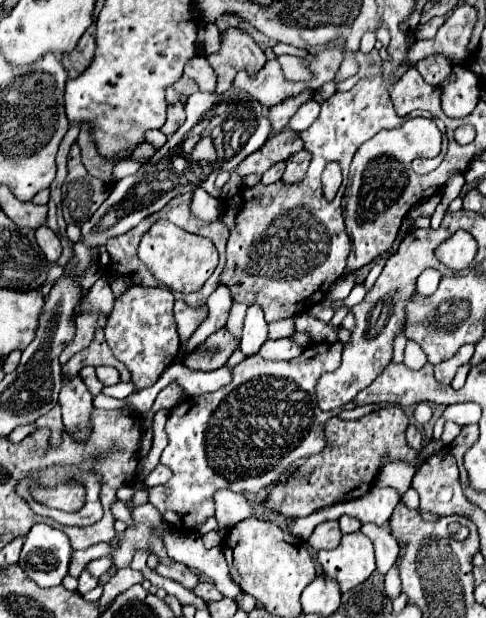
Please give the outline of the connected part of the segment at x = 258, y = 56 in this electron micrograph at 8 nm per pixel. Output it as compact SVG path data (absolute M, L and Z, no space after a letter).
M226 28L220 38L220 50L206 56L208 64L216 72L216 90L214 94L224 94L238 70L248 70L250 74L258 72L266 62L264 52L254 42L254 38L240 28Z

